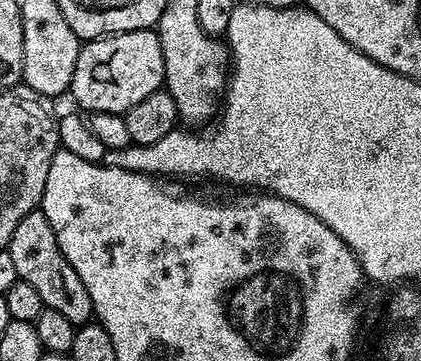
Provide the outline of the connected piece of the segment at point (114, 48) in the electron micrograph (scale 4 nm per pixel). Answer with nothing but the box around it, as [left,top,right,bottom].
[71,29,164,115]

